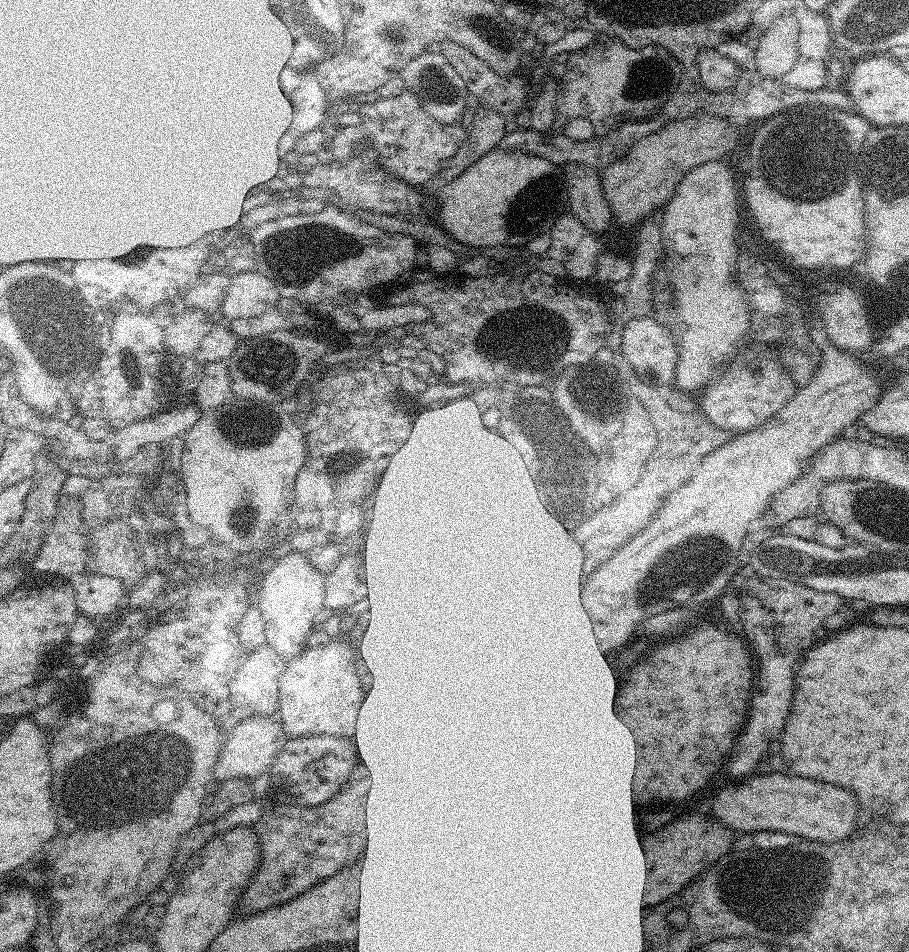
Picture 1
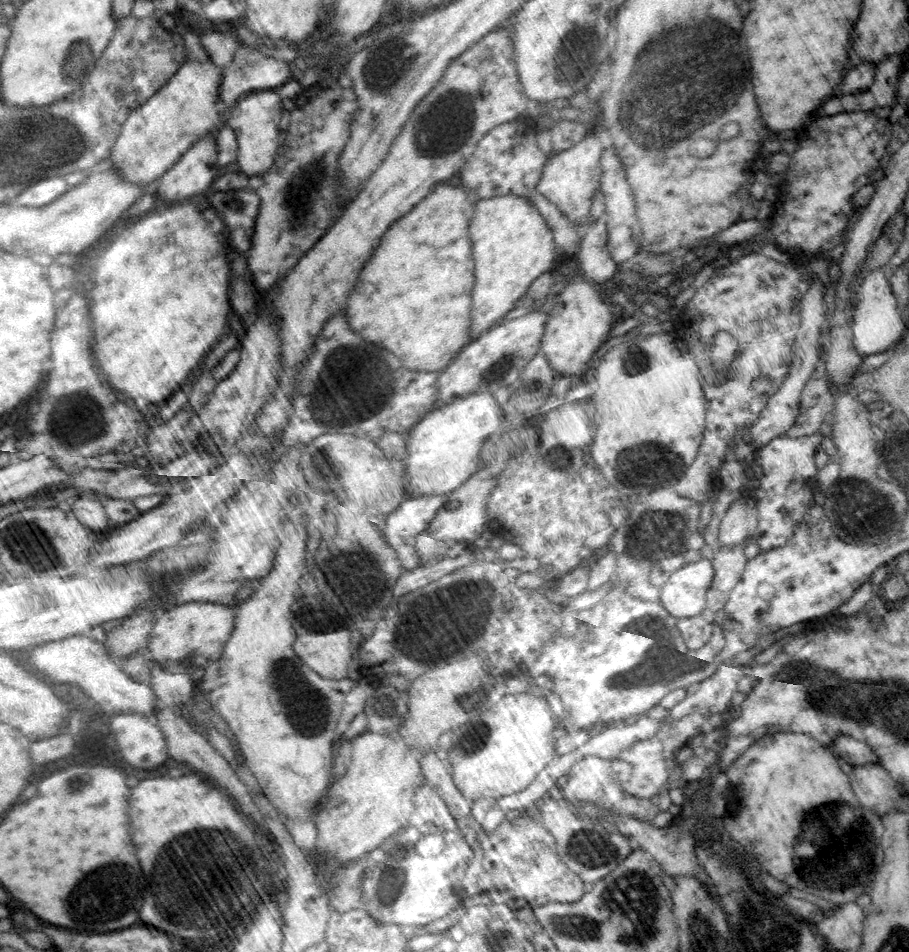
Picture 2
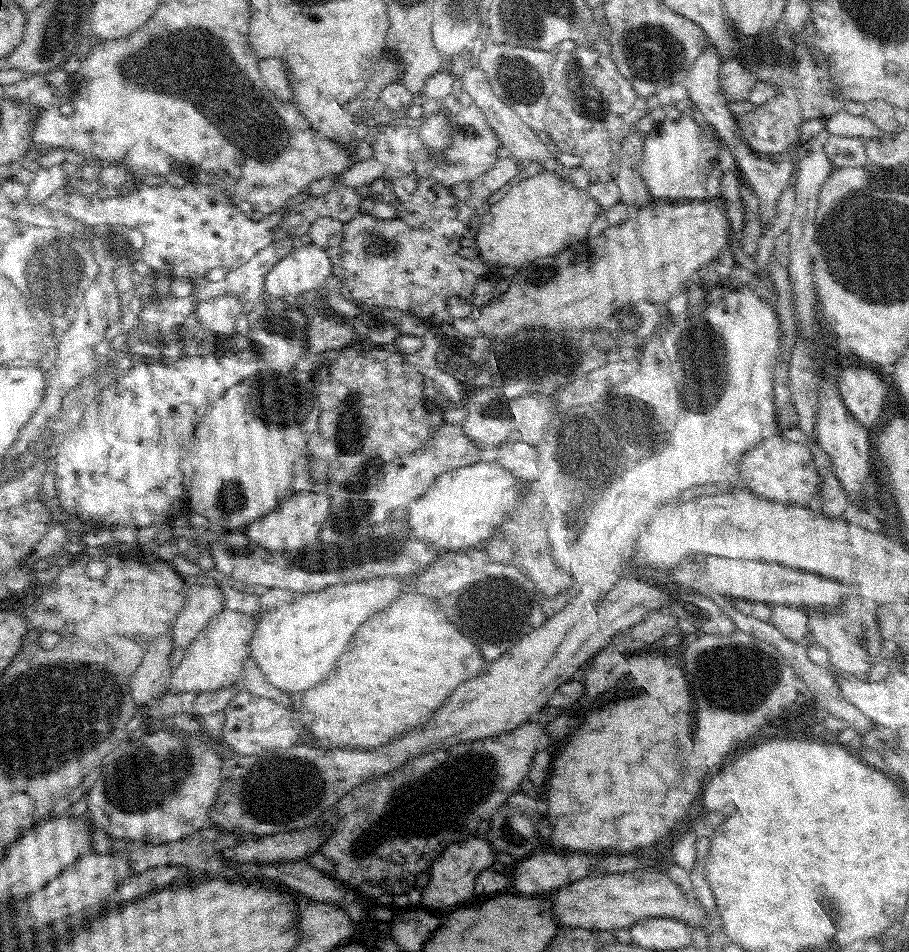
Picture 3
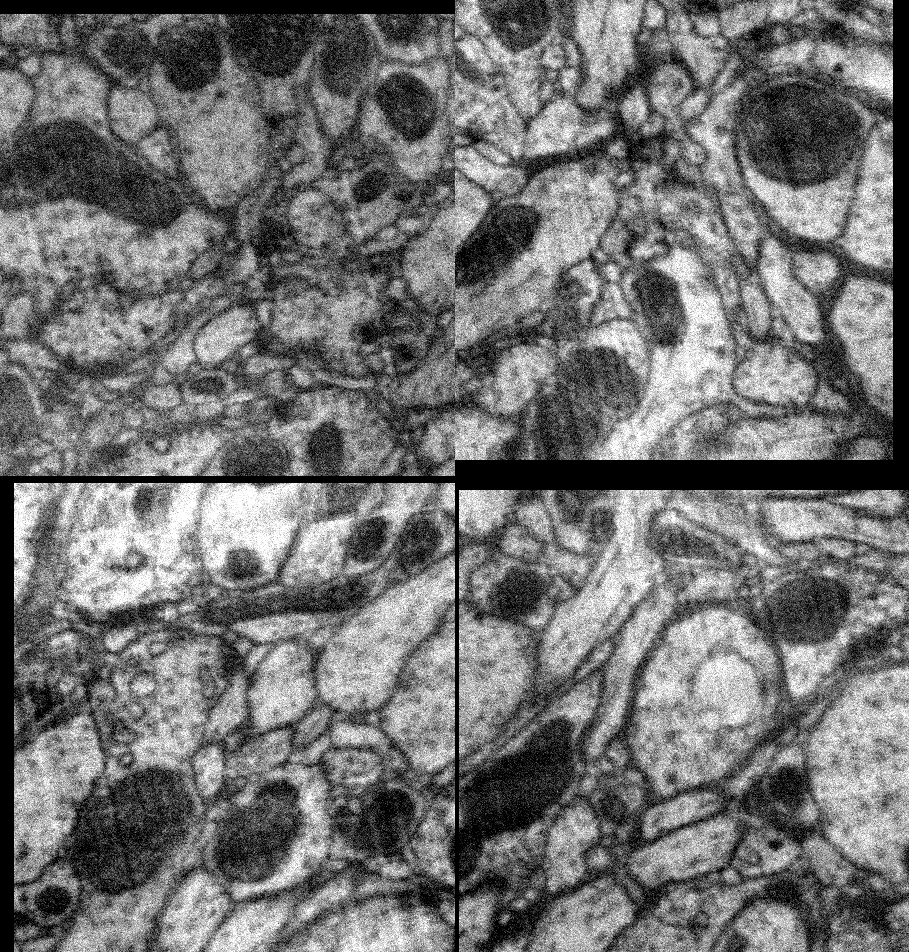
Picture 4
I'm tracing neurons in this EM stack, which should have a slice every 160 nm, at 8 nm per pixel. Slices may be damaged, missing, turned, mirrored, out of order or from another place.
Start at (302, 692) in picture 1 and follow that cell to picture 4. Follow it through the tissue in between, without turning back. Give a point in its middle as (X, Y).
(356, 672)

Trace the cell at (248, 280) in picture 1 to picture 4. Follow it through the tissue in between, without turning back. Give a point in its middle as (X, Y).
(215, 342)

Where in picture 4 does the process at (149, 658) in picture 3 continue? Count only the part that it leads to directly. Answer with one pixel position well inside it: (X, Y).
(208, 764)

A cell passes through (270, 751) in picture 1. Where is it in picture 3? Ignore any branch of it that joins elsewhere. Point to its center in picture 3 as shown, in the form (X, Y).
(214, 659)

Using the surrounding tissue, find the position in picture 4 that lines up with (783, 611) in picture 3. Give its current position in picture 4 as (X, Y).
(826, 539)

